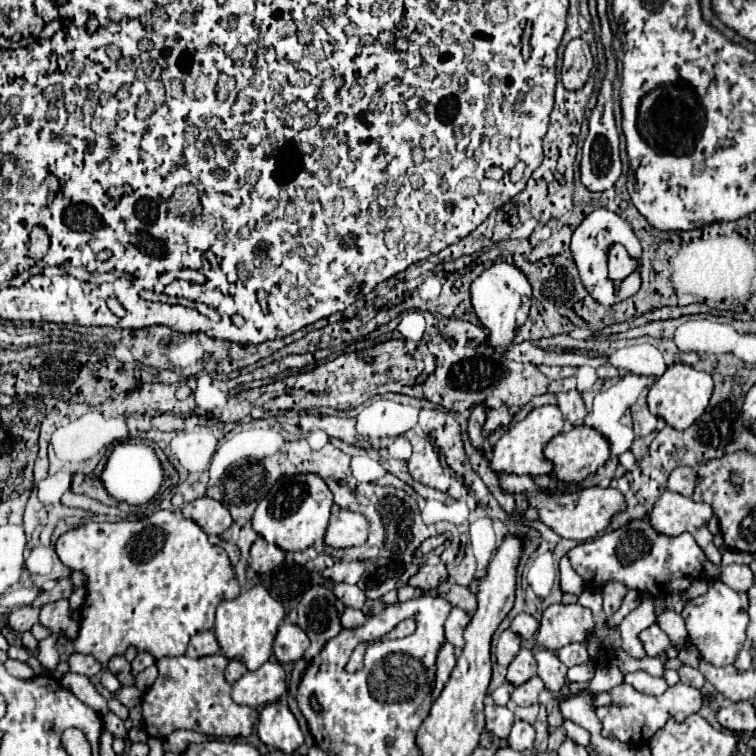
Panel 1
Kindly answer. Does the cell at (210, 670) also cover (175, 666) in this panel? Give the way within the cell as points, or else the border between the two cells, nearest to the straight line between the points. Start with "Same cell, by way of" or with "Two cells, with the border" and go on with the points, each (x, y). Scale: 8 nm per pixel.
Same cell, by way of (182, 678)

